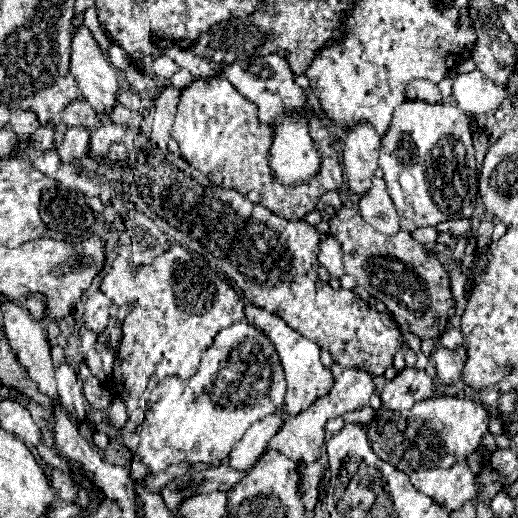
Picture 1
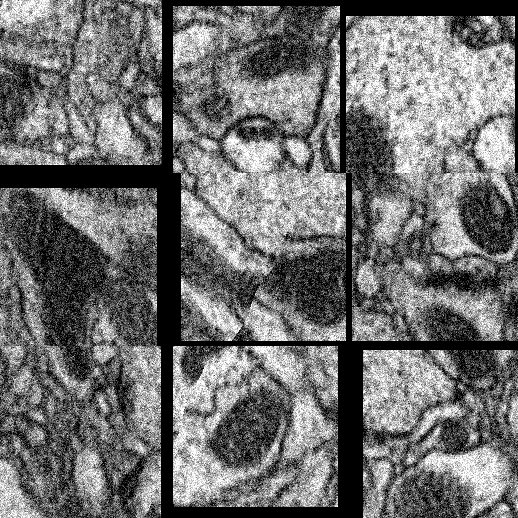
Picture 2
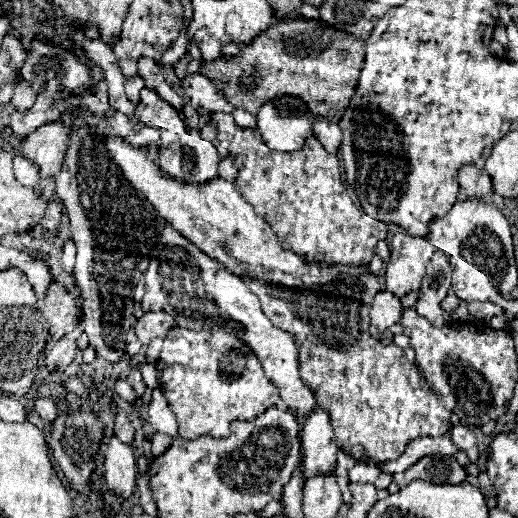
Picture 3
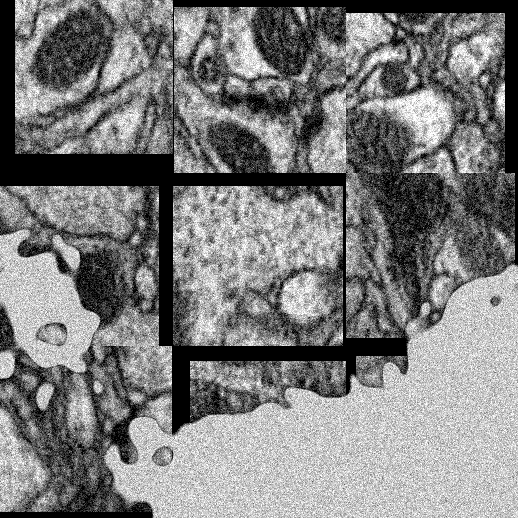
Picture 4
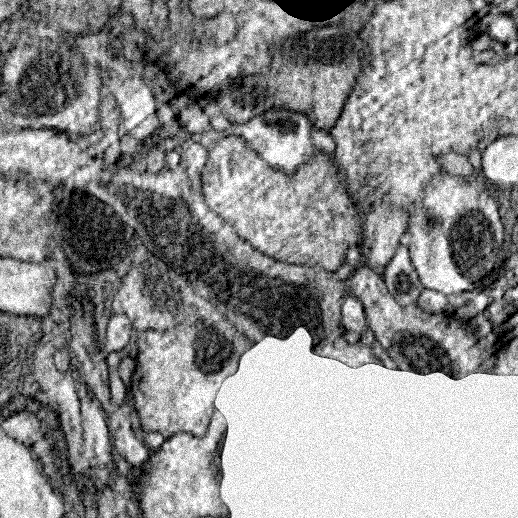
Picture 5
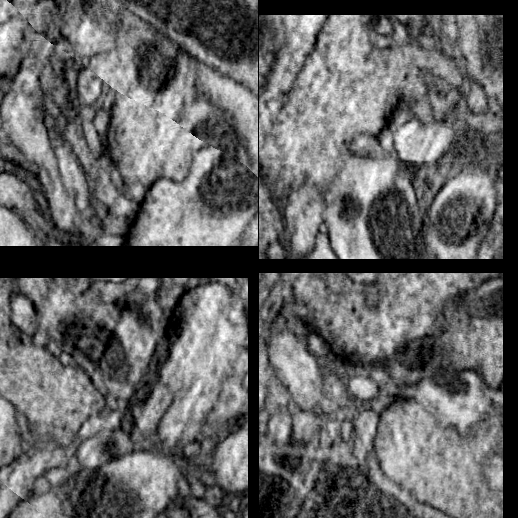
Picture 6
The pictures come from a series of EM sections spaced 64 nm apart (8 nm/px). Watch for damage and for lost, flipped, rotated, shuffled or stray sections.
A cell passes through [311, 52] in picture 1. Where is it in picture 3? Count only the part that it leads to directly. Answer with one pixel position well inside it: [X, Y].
[305, 59]

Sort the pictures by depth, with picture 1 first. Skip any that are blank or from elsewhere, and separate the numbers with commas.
1, 6, 5, 4, 2, 3

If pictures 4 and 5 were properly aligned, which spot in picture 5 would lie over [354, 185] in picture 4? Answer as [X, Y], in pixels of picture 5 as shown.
[37, 222]

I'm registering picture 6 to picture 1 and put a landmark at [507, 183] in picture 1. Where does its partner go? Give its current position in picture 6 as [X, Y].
[451, 230]

